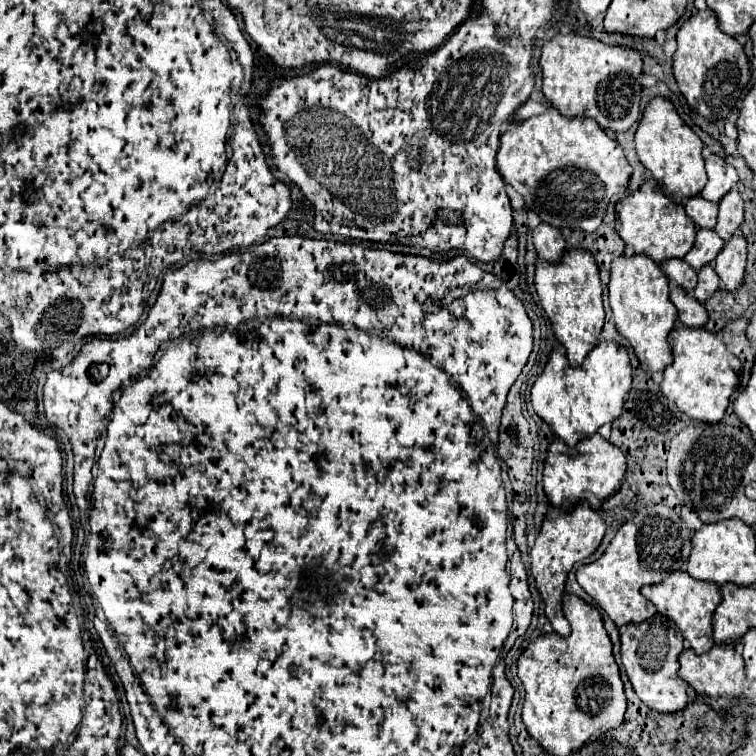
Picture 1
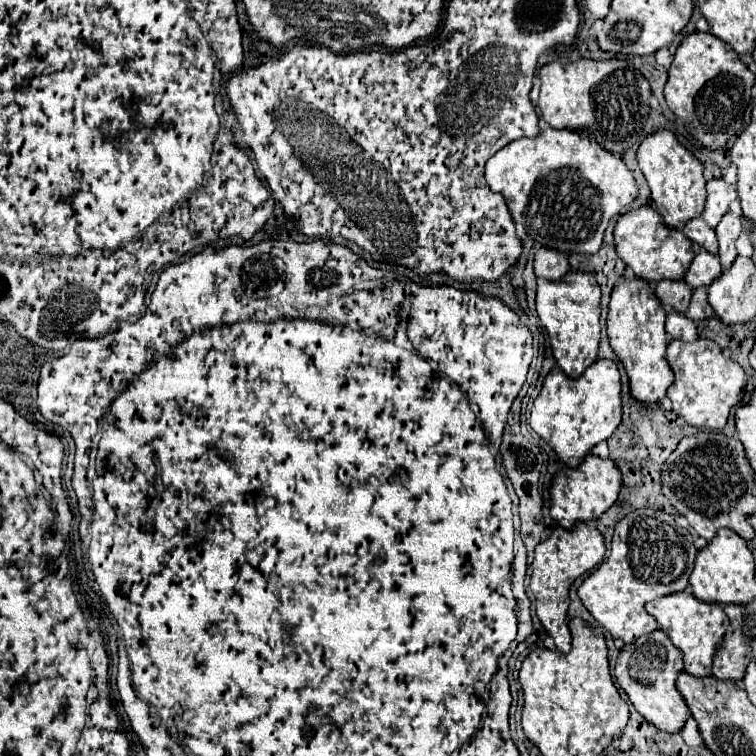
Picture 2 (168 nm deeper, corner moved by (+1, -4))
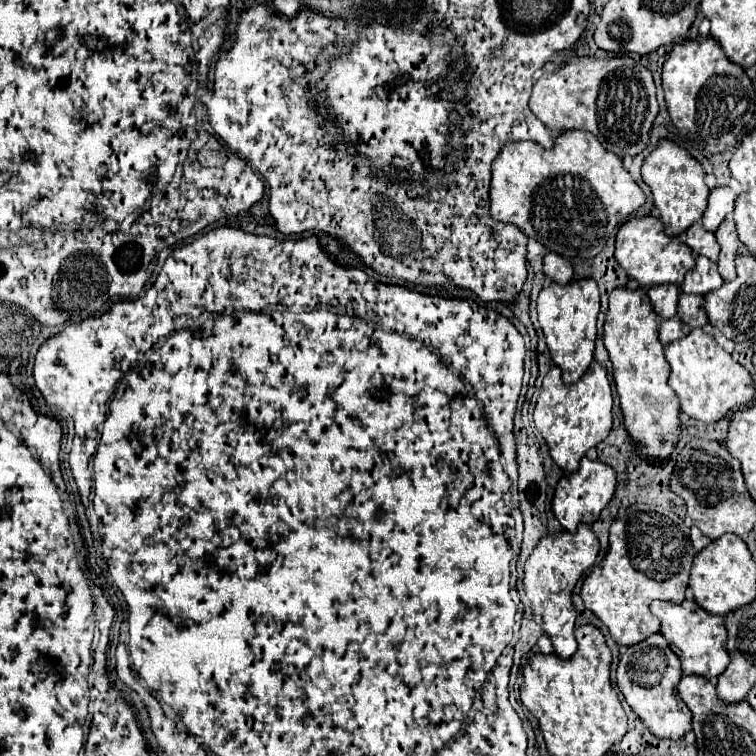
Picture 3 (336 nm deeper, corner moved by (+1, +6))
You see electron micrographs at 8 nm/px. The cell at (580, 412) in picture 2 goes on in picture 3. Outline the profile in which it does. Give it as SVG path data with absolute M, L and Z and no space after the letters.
M593 361L585 377L581 377L573 385L565 385L561 381L557 367L549 369L549 373L543 379L543 389L541 389L533 417L535 417L537 431L543 435L549 447L551 459L563 471L569 471L569 473L577 471L579 461L585 457L587 449L597 447L599 441L607 437L613 423L611 407L613 407L613 395L611 395L607 371L597 361Z

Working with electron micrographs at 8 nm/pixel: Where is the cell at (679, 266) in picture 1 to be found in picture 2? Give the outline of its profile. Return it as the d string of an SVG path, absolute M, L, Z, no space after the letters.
M663 279L655 285L655 293L657 297L661 299L663 305L675 309L675 311L687 311L689 307L689 301L691 301L691 295L693 295L693 289L683 281L683 279Z

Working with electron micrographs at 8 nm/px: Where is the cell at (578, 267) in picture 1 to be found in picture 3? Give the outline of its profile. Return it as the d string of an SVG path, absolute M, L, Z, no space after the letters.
M581 279L571 285L555 285L549 281L537 299L539 325L545 333L545 343L551 353L553 363L561 369L561 377L567 385L579 381L579 377L589 369L593 361L595 335L597 335L597 315L599 315L599 289L595 281Z

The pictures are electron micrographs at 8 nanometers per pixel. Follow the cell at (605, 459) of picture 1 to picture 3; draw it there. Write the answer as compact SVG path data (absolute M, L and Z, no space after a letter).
M583 457L577 473L559 479L553 497L553 513L565 531L575 533L579 523L591 525L593 521L599 519L601 511L611 501L613 493L615 493L615 471L609 465L603 465L601 461L589 461L587 457Z

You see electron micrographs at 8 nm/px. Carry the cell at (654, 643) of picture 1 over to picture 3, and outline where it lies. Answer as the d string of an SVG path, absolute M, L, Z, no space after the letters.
M655 633L641 641L639 645L631 645L623 649L621 661L617 667L617 687L635 715L643 721L643 725L661 739L683 739L685 733L691 731L691 711L677 697L677 685L681 681L681 665L675 653L671 653L665 637Z

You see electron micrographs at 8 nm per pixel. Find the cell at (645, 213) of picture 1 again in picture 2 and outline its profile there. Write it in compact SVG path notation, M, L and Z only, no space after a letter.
M643 205L637 211L621 215L615 225L615 245L619 257L635 271L637 277L647 281L661 281L661 279L683 279L691 259L695 257L693 243L673 227L667 227L661 215L651 207Z

